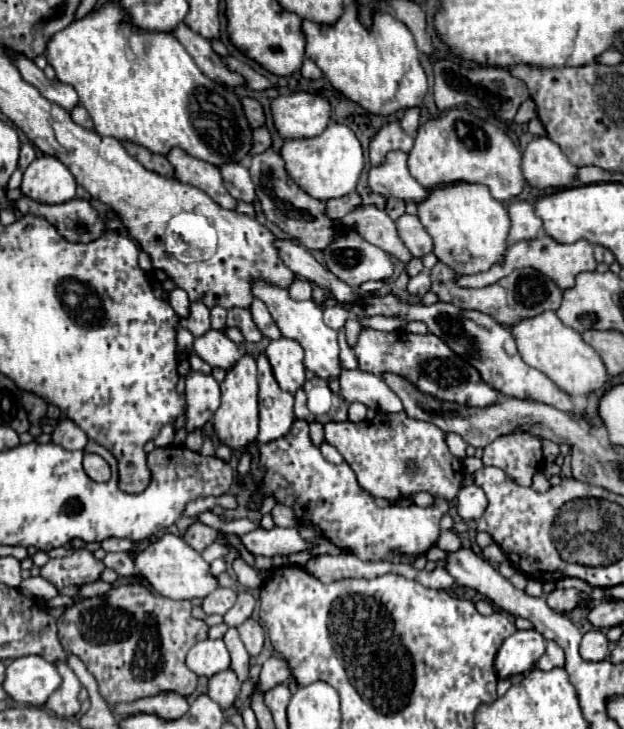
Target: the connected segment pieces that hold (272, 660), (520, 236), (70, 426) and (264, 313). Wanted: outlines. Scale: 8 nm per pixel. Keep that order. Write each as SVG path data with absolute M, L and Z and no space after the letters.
M269 657L269 659L263 663L263 667L261 667L257 689L265 693L265 691L273 689L275 685L285 683L289 677L291 677L291 671L289 671L287 661L281 659L281 657Z
M511 201L509 203L509 217L511 217L511 231L509 231L509 245L517 241L535 239L543 229L543 221L535 213L535 205L527 201Z
M63 419L55 431L53 431L53 443L61 445L63 449L85 449L87 445L87 435L79 425L75 425L71 419Z
M253 299L253 303L251 303L251 315L253 315L253 321L255 321L257 329L259 329L267 339L279 339L279 337L281 337L281 331L277 329L277 325L275 325L275 321L271 319L271 315L269 315L269 311L267 311L267 307L265 307L263 301Z

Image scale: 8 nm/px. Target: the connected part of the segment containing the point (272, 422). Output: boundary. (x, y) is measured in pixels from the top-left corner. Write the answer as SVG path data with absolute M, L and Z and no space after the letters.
M261 353L257 357L257 381L259 381L259 435L257 445L285 437L295 421L293 395L283 391L271 371L271 365Z

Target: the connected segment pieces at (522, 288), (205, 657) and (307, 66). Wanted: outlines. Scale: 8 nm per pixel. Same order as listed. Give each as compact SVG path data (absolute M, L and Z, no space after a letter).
M437 263L431 269L431 291L439 297L439 301L443 303L451 303L459 309L475 309L481 313L491 315L497 323L505 325L505 327L513 327L517 325L521 319L529 319L535 317L539 313L545 313L547 309L559 309L561 299L563 299L563 291L543 273L531 269L531 267L523 267L523 269L515 269L509 277L497 281L495 285L483 287L483 289L459 289L455 285L455 273L443 265Z
M203 639L187 653L187 667L205 677L213 677L219 671L229 669L229 651L223 639Z
M305 59L303 67L301 67L301 75L307 77L307 79L319 79L323 73L321 73L321 69L311 59Z

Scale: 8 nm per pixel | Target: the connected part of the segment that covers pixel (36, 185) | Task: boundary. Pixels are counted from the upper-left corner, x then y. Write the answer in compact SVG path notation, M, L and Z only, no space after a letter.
M51 155L37 157L23 173L21 191L39 203L65 203L75 197L73 173Z

